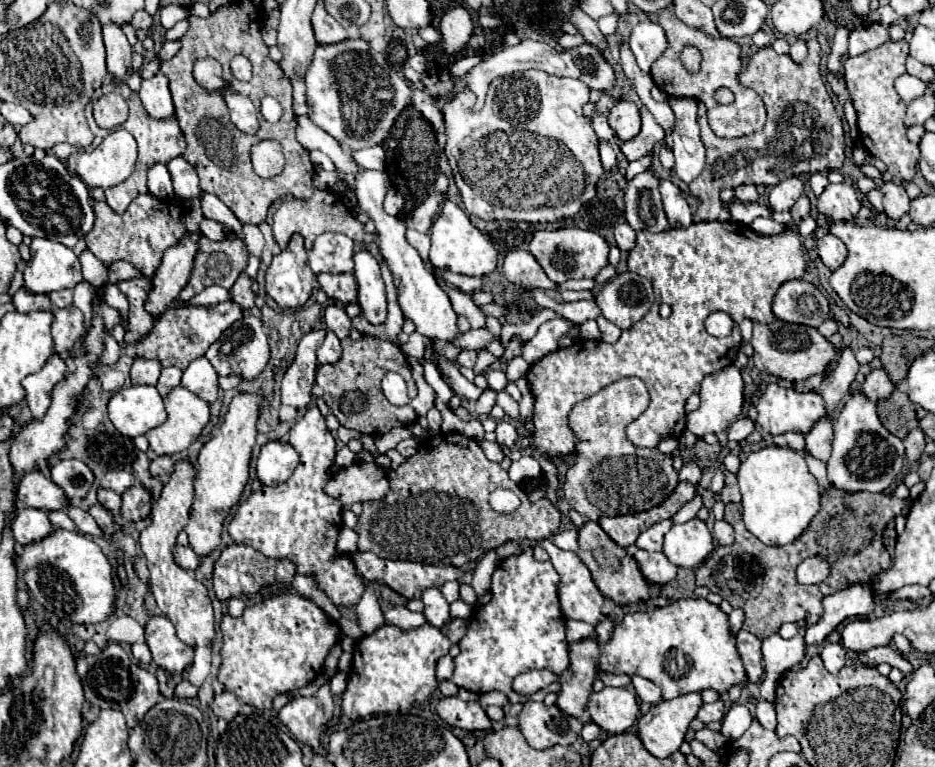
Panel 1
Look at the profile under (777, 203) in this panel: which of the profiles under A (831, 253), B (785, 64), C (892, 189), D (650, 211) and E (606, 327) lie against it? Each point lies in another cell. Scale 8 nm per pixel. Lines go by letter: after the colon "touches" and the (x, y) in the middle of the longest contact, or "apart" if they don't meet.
A: apart
B: touches (787, 177)
C: apart
D: apart
E: apart

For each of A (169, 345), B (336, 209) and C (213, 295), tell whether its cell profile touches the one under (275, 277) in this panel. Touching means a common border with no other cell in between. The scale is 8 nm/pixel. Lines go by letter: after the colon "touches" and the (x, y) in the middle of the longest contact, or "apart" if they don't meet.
A: apart
B: touches (290, 238)
C: apart

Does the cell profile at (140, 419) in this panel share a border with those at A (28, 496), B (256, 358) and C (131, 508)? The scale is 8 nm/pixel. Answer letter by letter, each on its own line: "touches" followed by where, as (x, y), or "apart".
A: apart
B: apart
C: apart

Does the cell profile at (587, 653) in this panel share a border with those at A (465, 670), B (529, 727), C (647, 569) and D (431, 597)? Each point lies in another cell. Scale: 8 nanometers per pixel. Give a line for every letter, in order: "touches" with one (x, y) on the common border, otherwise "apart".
A: touches (569, 659)
B: touches (567, 713)
C: apart
D: apart

